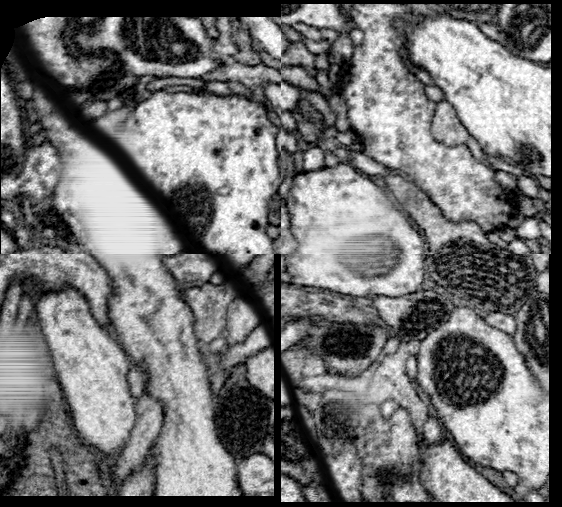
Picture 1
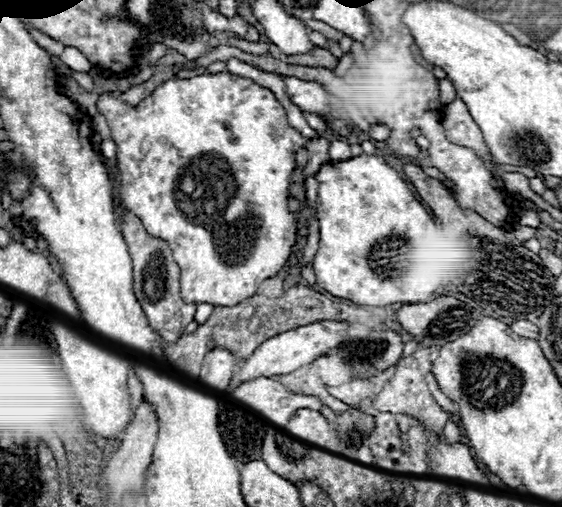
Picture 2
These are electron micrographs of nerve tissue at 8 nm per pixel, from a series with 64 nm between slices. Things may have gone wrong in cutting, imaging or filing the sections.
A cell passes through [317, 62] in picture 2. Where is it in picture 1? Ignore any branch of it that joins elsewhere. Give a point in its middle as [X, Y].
[295, 55]

